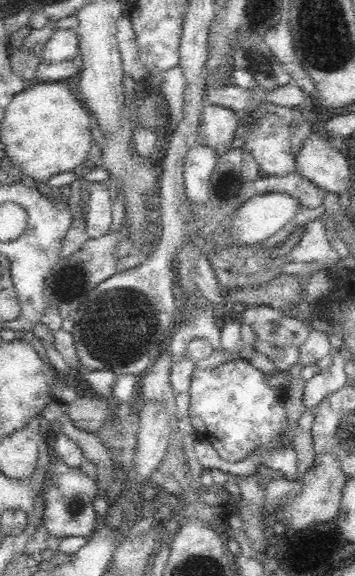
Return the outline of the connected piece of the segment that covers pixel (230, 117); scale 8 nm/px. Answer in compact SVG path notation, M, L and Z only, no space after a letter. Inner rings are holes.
M216 104L204 106L198 144L214 150L216 154L224 154L224 148L230 148L236 138L236 128L238 116L234 110Z

